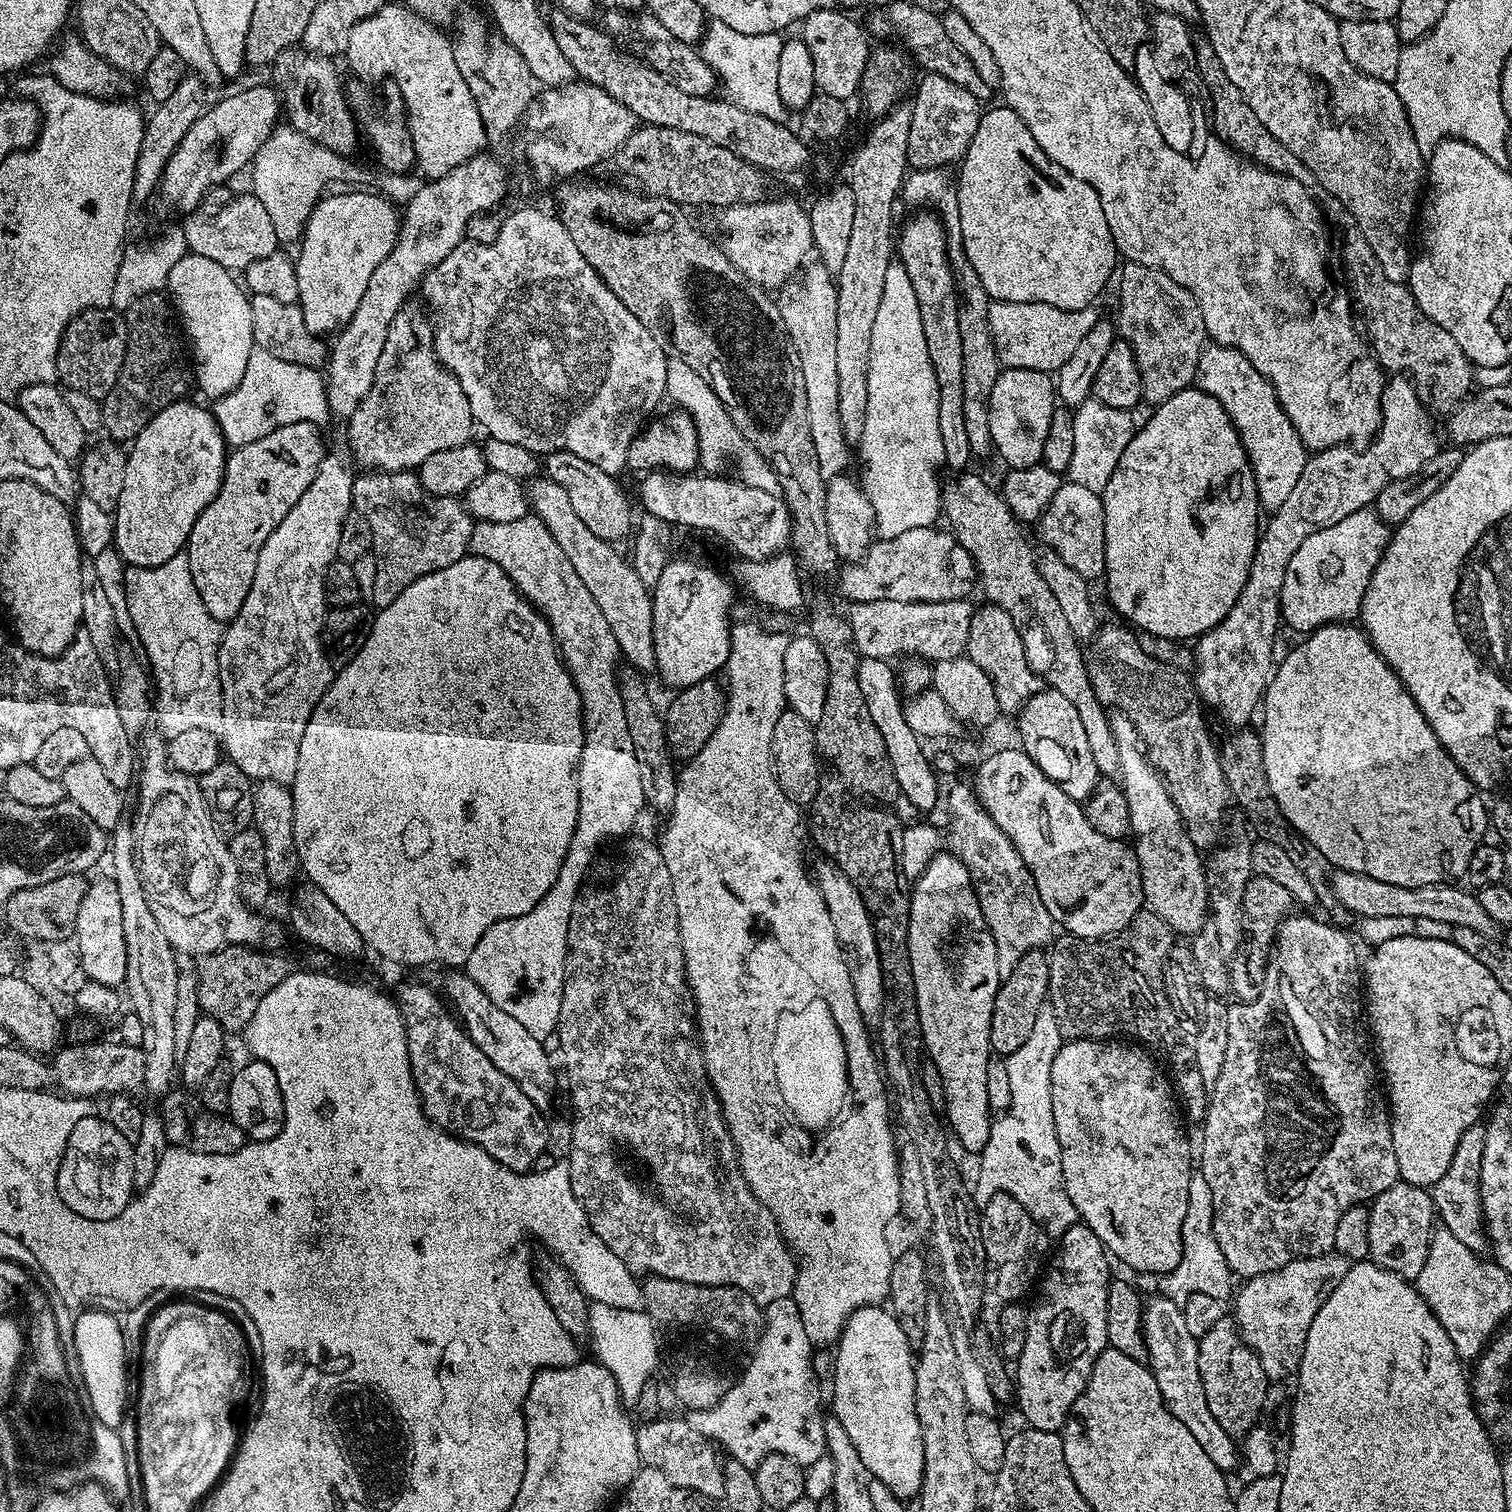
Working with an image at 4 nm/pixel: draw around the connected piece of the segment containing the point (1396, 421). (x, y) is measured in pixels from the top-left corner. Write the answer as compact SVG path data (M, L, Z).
M1400 374L1393 375L1385 383L1380 403L1380 427L1370 443L1361 447L1364 448L1361 452L1356 446L1335 444L1333 448L1315 453L1306 462L1302 478L1298 478L1286 502L1267 517L1238 602L1234 602L1230 614L1226 614L1218 626L1204 633L1194 644L1194 687L1203 707L1209 713L1212 711L1222 723L1229 724L1232 730L1243 729L1255 712L1257 715L1272 678L1272 651L1276 648L1276 631L1282 628L1282 582L1286 582L1286 566L1290 566L1294 550L1298 550L1310 534L1318 534L1318 530L1326 530L1326 526L1334 526L1334 522L1342 522L1342 518L1350 518L1350 514L1375 505L1378 494L1382 494L1382 489L1390 486L1392 480L1413 476L1422 470L1427 460L1437 456L1442 443L1431 418L1411 380Z

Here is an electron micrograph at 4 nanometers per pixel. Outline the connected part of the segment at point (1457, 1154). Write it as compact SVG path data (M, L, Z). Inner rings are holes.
M1483 1123L1470 1126L1466 1134L1458 1142L1458 1150L1454 1150L1454 1158L1450 1158L1450 1167L1446 1174L1438 1178L1430 1191L1436 1207L1439 1223L1462 1242L1471 1252L1484 1254L1489 1251L1488 1233L1484 1231L1484 1211L1480 1197L1480 1179L1482 1178L1482 1156L1486 1154L1486 1127Z

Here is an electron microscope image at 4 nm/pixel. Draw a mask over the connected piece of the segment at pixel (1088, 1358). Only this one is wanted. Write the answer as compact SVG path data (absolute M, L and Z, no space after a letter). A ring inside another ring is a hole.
M1077 1222L1066 1229L1059 1236L1058 1244L1060 1249L1057 1250L1052 1265L1049 1268L1047 1265L1043 1273L1039 1285L1040 1297L1037 1298L1036 1305L1031 1305L1028 1314L1026 1346L1022 1346L1022 1354L1014 1364L1014 1404L1020 1407L1020 1412L1024 1415L1023 1423L1027 1427L1047 1432L1060 1432L1063 1429L1072 1414L1074 1402L1082 1394L1094 1370L1094 1362L1109 1347L1106 1324L1109 1253L1098 1234L1094 1234L1094 1230L1090 1230L1083 1222Z

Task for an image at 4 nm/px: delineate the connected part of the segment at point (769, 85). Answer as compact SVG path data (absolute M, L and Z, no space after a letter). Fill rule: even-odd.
M712 20L704 29L704 38L698 51L705 62L716 72L723 95L733 104L750 110L750 114L762 114L762 118L783 121L786 109L778 98L778 54L782 54L785 37L779 32L770 34L738 34L726 22Z

